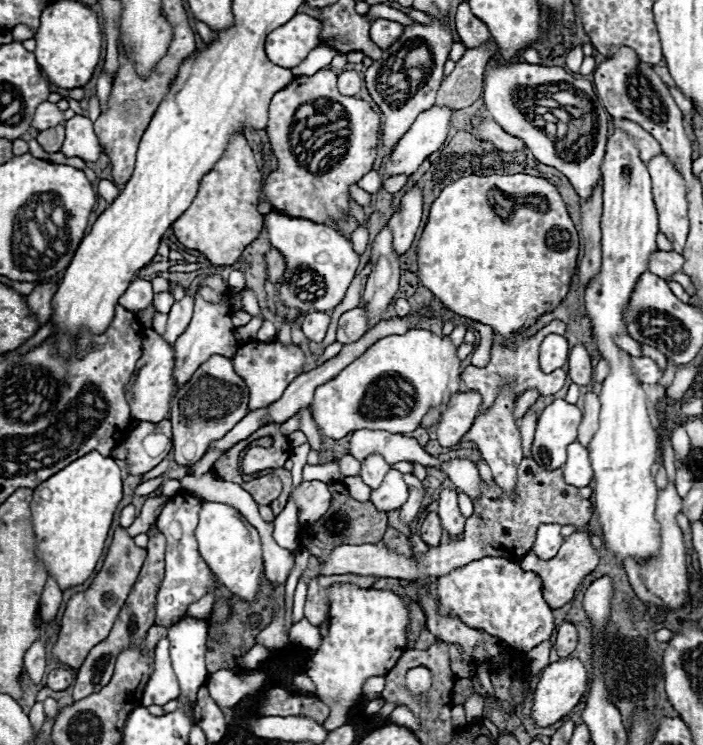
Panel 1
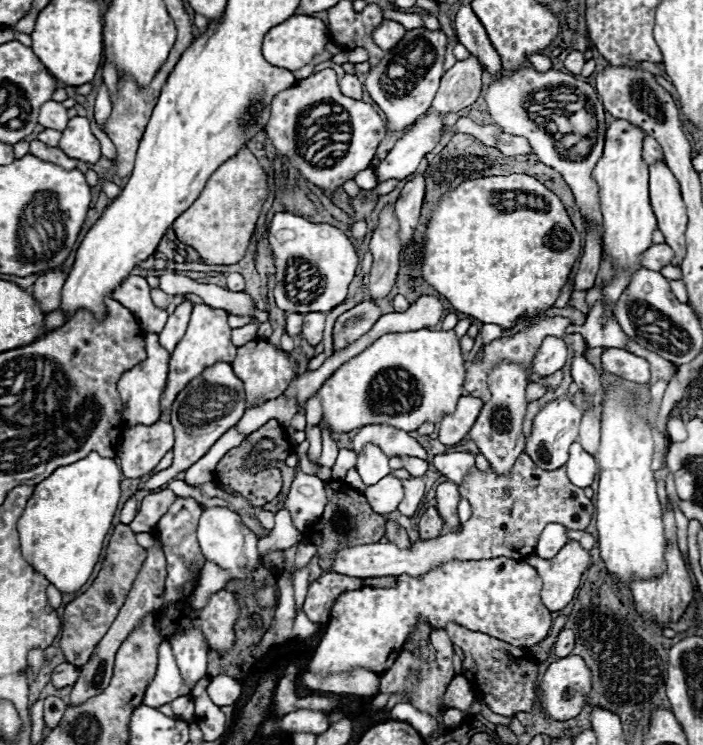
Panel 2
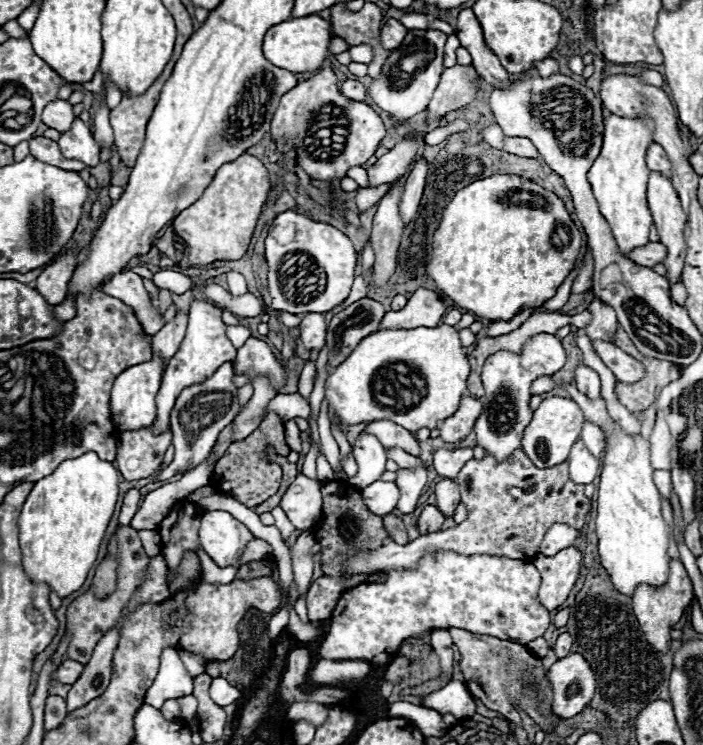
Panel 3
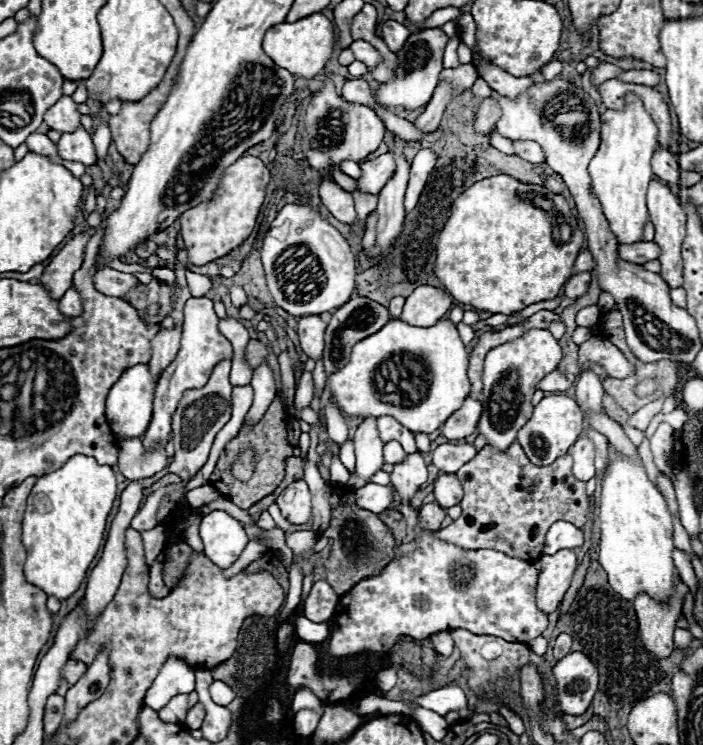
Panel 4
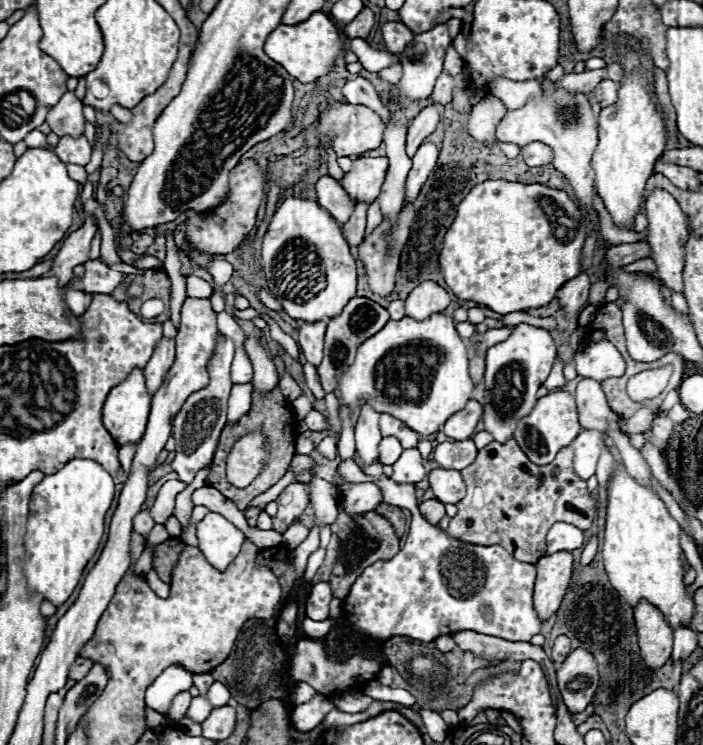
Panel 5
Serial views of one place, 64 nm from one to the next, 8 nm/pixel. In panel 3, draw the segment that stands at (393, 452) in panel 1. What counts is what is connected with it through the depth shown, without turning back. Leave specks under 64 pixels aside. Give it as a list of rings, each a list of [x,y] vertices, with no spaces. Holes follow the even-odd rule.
[[[378,420],[378,422],[370,422],[364,428],[366,434],[372,434],[380,440],[380,444],[390,450],[390,448],[400,448],[412,456],[420,456],[420,446],[416,442],[416,438],[412,436],[412,432],[408,432],[406,428],[390,422],[390,420]]]

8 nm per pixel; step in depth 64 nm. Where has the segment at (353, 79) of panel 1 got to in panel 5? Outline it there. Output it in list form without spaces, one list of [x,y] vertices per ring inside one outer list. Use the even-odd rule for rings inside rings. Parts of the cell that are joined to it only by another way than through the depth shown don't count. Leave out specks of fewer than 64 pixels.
[[[358,76],[354,80],[348,80],[342,88],[342,94],[348,104],[364,104],[364,106],[372,108],[376,114],[380,114],[384,122],[390,122],[390,112],[384,108],[378,92],[366,78]]]

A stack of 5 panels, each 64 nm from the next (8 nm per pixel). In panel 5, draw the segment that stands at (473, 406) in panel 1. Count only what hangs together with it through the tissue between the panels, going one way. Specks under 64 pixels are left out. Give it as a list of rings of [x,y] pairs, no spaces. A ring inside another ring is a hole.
[[[468,400],[466,406],[460,412],[452,414],[446,420],[444,432],[452,440],[468,440],[474,434],[480,418],[482,418],[482,404],[476,402],[476,400]]]

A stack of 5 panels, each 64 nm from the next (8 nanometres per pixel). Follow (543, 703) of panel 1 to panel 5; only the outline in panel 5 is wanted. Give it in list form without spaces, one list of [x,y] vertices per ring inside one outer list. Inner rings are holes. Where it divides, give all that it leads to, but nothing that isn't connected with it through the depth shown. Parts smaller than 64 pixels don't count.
[[[584,648],[572,650],[566,656],[566,660],[558,666],[556,674],[558,674],[558,688],[566,708],[572,714],[584,712],[584,708],[592,702],[600,682],[598,664],[594,656]]]

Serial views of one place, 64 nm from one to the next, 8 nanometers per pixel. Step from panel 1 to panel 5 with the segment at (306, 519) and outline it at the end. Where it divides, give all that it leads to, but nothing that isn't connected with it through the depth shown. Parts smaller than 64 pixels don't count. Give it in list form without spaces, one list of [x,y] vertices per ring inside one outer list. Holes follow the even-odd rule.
[[[290,484],[276,498],[276,504],[278,504],[278,514],[274,518],[274,530],[282,534],[294,520],[302,518],[308,510],[310,500],[308,500],[304,484]]]

